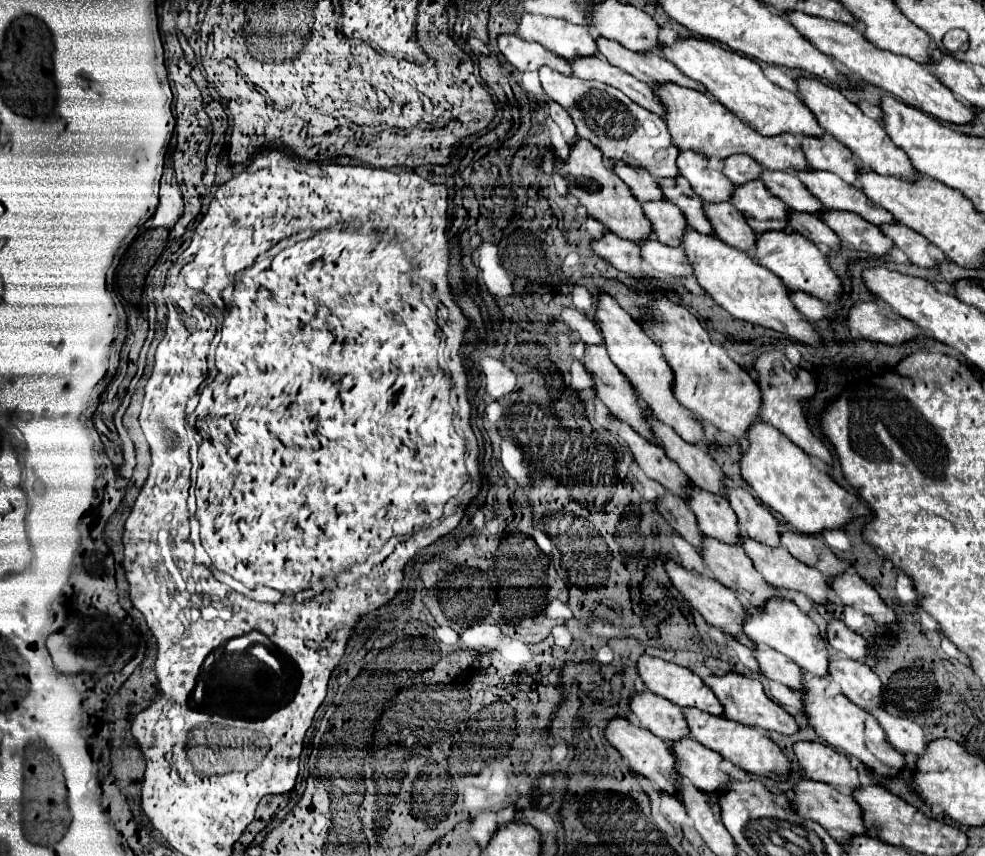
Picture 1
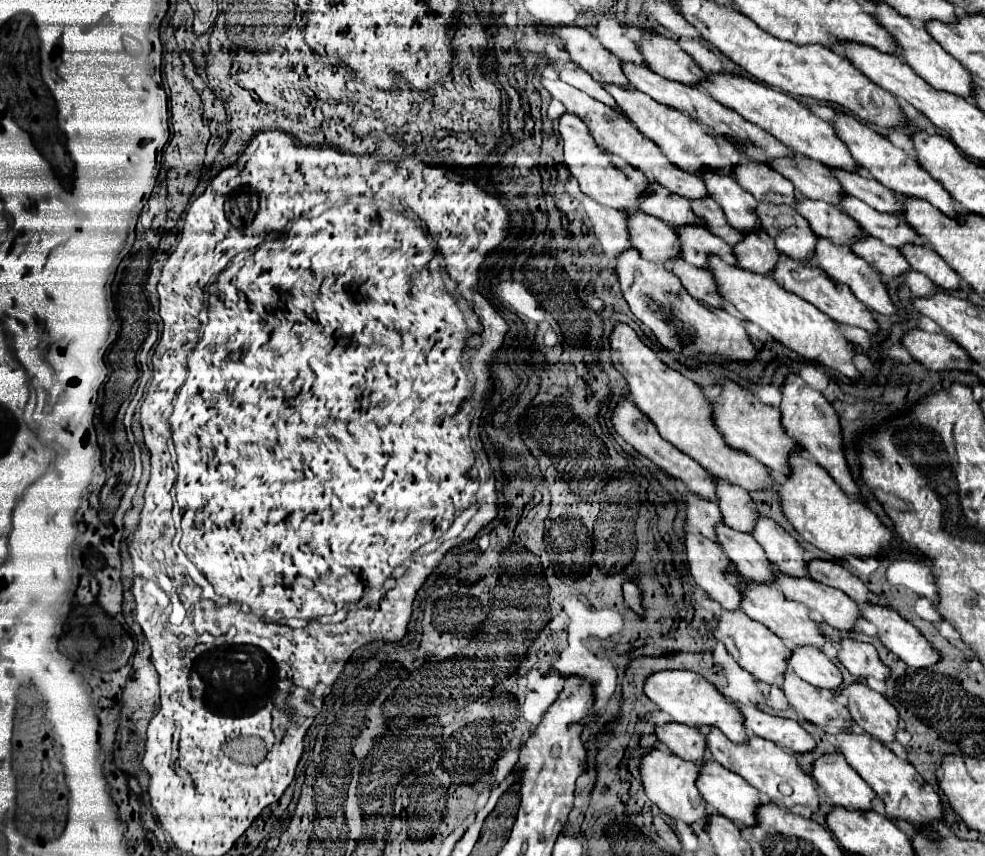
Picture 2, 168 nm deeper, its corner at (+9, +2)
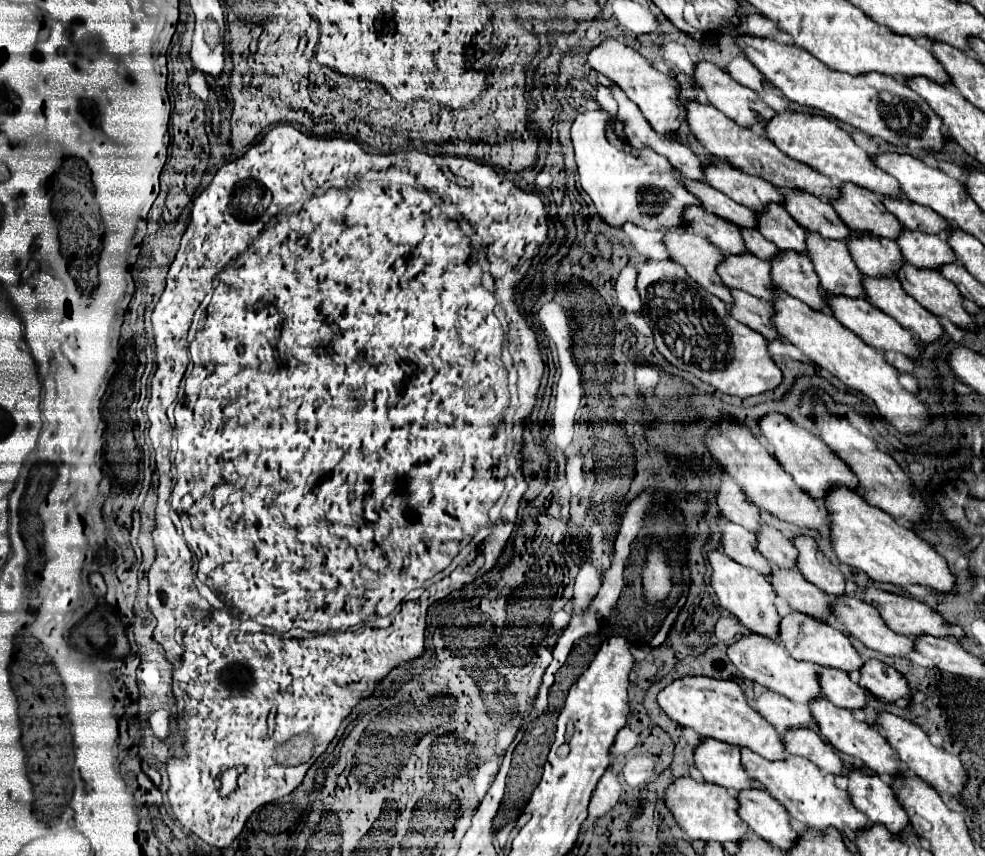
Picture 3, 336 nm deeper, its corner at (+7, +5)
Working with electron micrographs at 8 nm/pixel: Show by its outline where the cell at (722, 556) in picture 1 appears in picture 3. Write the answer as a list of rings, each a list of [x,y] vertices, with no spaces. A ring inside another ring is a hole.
[[[793,610],[787,616],[783,616],[783,620],[779,624],[777,640],[797,660],[807,660],[807,662],[815,662],[815,664],[831,666],[831,668],[839,668],[839,670],[859,670],[863,666],[861,656],[857,654],[857,650],[851,646],[849,638],[841,630],[837,630],[835,626],[831,626],[823,620],[817,620],[809,614],[803,614],[803,612]]]

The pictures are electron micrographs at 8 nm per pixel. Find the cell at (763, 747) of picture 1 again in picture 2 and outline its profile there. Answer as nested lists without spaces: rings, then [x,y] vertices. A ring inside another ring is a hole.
[[[707,731],[707,749],[711,751],[713,759],[717,763],[721,763],[725,769],[741,775],[749,785],[753,785],[755,789],[759,789],[769,801],[785,805],[787,809],[801,805],[807,807],[811,813],[815,813],[819,809],[819,793],[815,787],[815,781],[809,773],[805,773],[799,765],[799,761],[789,755],[785,749],[777,747],[775,743],[761,739],[761,737],[751,737],[747,743],[733,743],[729,741],[725,735],[721,735],[721,731]]]

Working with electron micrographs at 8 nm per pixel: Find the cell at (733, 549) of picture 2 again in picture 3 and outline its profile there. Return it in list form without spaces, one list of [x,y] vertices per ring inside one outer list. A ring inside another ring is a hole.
[[[771,566],[769,580],[775,594],[787,600],[793,610],[801,610],[821,620],[825,620],[825,616],[829,614],[831,598],[815,588],[811,582],[807,582],[803,576],[799,576],[797,570]]]

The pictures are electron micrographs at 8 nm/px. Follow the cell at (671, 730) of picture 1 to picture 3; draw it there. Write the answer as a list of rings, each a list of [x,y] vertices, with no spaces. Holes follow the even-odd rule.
[[[701,738],[701,742],[693,748],[693,758],[695,768],[707,782],[715,782],[735,792],[743,788],[763,788],[743,772],[739,748],[733,744],[715,738]]]

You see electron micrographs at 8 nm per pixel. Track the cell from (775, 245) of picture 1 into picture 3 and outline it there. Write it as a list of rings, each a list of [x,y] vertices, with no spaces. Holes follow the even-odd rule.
[[[823,292],[825,298],[827,298],[827,306],[831,310],[831,314],[835,316],[835,320],[839,320],[841,324],[845,324],[849,330],[853,330],[857,336],[861,336],[867,344],[887,352],[887,350],[893,350],[893,352],[901,352],[909,358],[917,358],[919,356],[919,350],[915,346],[915,340],[913,336],[903,328],[899,326],[891,316],[887,316],[885,312],[881,312],[879,308],[875,308],[873,304],[869,304],[869,300],[865,300],[863,296],[857,296],[857,298],[851,298],[851,296],[835,296],[831,292]]]

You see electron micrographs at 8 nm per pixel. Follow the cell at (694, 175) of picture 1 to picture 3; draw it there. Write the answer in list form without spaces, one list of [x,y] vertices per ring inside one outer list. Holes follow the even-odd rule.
[[[767,204],[755,216],[757,216],[759,232],[769,242],[773,242],[777,248],[805,252],[805,232],[803,232],[803,228],[779,204]]]

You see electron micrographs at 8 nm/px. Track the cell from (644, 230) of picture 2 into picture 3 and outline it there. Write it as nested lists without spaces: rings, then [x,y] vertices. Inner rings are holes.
[[[677,228],[665,230],[663,246],[669,252],[669,260],[683,266],[687,276],[705,288],[707,292],[719,296],[727,296],[727,286],[715,276],[715,260],[719,260],[719,252],[709,240],[697,234],[681,232]]]

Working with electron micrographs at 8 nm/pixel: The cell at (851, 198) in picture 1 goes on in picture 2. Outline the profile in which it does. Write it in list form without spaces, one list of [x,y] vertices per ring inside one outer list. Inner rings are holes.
[[[851,195],[843,197],[843,209],[847,215],[851,215],[861,225],[861,229],[865,233],[881,239],[889,247],[899,249],[907,243],[925,245],[925,241],[919,239],[919,235],[913,231],[913,227],[905,219],[899,219],[899,217],[887,215],[887,213],[879,213],[873,207],[869,207],[867,203],[863,203]]]

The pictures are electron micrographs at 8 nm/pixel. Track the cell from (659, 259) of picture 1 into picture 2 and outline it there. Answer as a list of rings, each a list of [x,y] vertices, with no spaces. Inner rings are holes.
[[[673,259],[671,271],[683,281],[683,285],[691,297],[695,297],[715,309],[723,307],[723,299],[717,295],[717,283],[713,283],[713,275],[709,275],[709,271],[691,267],[683,259]]]

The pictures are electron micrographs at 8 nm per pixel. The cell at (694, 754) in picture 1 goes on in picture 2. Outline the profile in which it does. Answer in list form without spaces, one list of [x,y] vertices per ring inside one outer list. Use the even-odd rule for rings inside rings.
[[[713,759],[707,763],[701,763],[699,765],[701,773],[699,773],[699,781],[697,781],[697,787],[699,787],[699,793],[701,797],[717,811],[717,815],[723,815],[735,823],[739,823],[741,827],[753,827],[757,825],[757,807],[761,807],[761,799],[759,799],[759,791],[755,787],[751,787],[745,779],[741,779],[739,775],[727,771],[725,767],[717,765]]]

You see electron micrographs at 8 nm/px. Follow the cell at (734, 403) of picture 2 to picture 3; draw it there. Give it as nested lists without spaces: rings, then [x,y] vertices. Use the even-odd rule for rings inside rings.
[[[773,412],[759,418],[757,428],[759,436],[763,436],[767,444],[773,448],[773,456],[777,458],[777,462],[787,470],[787,474],[793,476],[795,484],[803,488],[811,498],[821,500],[831,486],[849,486],[853,490],[859,490],[859,484],[855,484],[855,476],[851,476],[851,470],[831,452],[831,448],[827,448],[827,444],[823,444],[819,436],[801,428],[791,418]]]

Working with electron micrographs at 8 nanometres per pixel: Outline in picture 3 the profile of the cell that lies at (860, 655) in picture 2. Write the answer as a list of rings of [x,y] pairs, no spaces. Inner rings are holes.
[[[871,658],[861,666],[859,672],[861,672],[859,686],[873,692],[879,700],[895,702],[897,698],[907,698],[907,700],[911,698],[905,676],[893,666]]]

